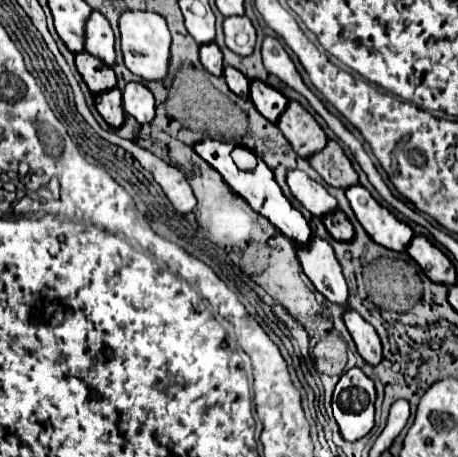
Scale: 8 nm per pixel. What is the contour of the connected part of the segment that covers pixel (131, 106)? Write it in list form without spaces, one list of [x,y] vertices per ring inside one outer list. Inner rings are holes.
[[[127,83],[123,89],[123,107],[133,115],[141,125],[149,123],[155,117],[155,99],[153,93],[143,83]]]

